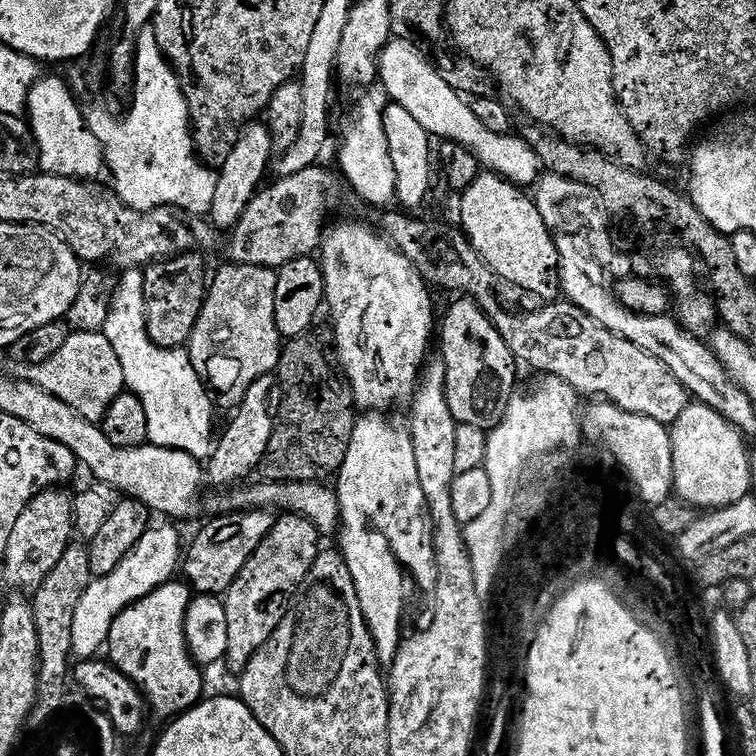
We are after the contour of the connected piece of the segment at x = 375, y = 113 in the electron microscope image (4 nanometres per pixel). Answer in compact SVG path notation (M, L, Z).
M364 100L356 116L345 122L344 145L340 148L340 168L347 187L351 191L353 188L366 203L388 204L396 200L394 158L390 158L390 142L386 142L386 126L381 105L376 105L372 100Z

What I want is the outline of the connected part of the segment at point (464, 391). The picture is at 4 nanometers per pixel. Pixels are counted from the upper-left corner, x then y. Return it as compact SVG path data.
M471 298L456 299L460 300L449 306L444 325L438 328L438 344L444 347L442 359L446 366L446 398L450 402L450 414L454 414L457 424L491 430L502 422L517 395L518 361L480 305Z

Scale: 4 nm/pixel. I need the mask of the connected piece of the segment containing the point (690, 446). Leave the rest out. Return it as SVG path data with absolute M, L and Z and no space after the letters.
M690 402L670 425L675 495L697 510L715 510L737 504L752 489L752 464L748 461L745 437L722 414L710 406Z

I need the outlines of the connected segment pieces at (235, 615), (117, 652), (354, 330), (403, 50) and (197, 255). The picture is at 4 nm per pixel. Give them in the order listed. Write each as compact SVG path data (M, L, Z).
M284 514L266 534L262 546L254 550L252 557L242 566L238 578L223 593L226 610L226 665L233 674L246 670L250 658L266 646L266 642L278 630L282 618L300 591L300 583L310 574L310 566L322 551L320 531L306 518Z
M173 578L167 584L158 586L150 594L146 594L146 598L134 602L126 610L122 610L122 614L118 614L118 618L114 618L108 635L107 659L118 671L126 674L126 678L130 678L136 683L137 688L143 692L147 707L151 711L153 708L158 715L168 716L167 718L175 718L180 713L193 708L205 695L204 676L200 673L203 671L201 665L192 659L192 654L188 651L186 630L184 629L188 607L192 605L193 599L194 593L191 587L187 583Z
M340 224L336 229L325 235L318 249L318 263L324 271L324 298L326 301L326 312L332 315L332 324L336 327L336 340L334 348L338 353L338 363L352 388L352 397L356 400L357 409L371 410L380 414L384 408L392 408L395 404L407 405L412 396L416 393L416 386L420 382L421 371L429 359L428 347L434 344L434 324L432 328L432 296L429 285L420 277L420 272L397 248L393 248L383 235L371 232L364 224Z
M395 38L389 40L380 55L378 80L388 91L387 99L407 110L418 121L418 126L428 131L429 137L441 136L441 141L466 146L487 171L495 172L517 186L532 186L540 180L542 165L535 150L519 135L503 136L494 134L494 130L486 130L486 126L478 122L478 114L474 114L471 103L446 86L438 70L434 70L432 61L427 60L410 42Z
M187 252L143 269L148 332L159 348L183 348L192 337L210 283L209 277L204 277L203 259L200 252Z

